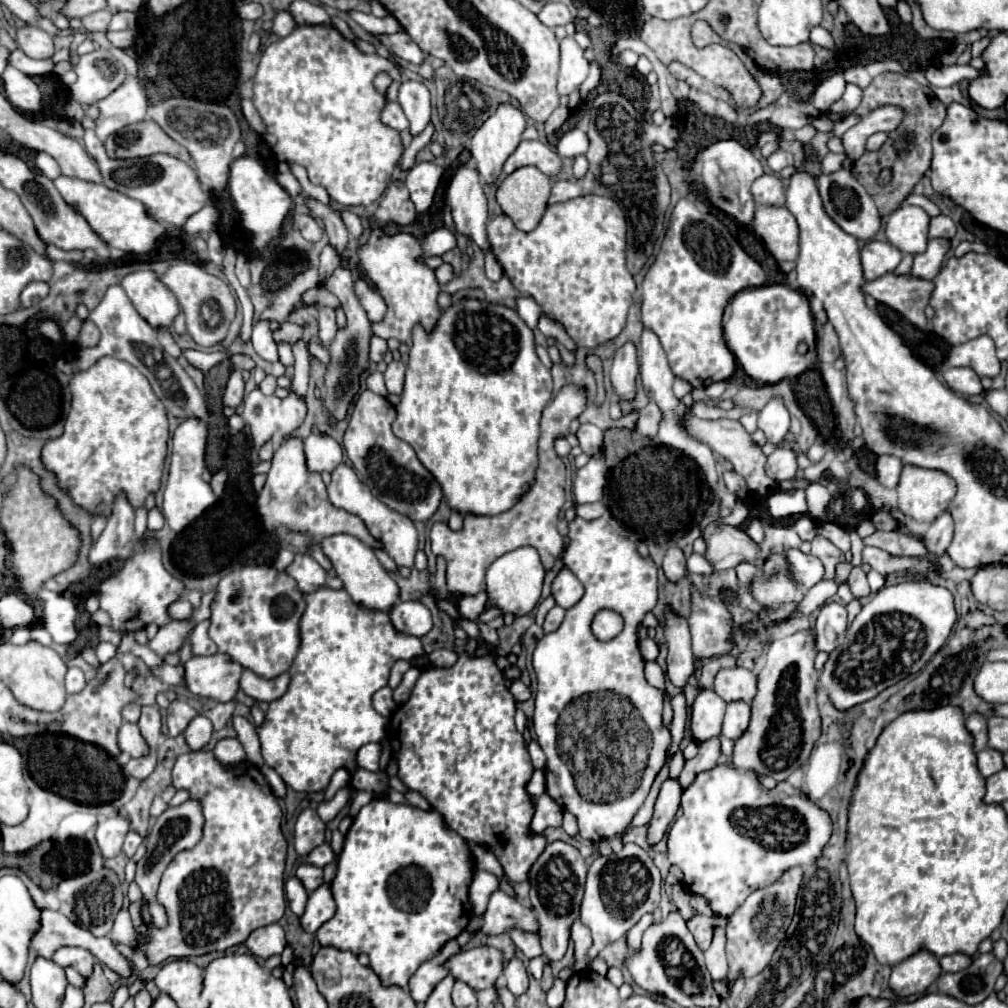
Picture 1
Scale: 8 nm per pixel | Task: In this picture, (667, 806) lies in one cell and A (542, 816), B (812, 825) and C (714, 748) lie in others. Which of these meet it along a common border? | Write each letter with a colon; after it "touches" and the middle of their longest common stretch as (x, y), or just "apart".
A: apart
B: touches (678, 813)
C: touches (680, 783)

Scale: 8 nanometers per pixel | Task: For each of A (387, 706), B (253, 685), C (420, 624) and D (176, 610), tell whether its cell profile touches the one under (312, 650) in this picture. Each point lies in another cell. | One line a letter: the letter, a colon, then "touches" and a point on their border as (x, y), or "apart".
A: touches (372, 704)
B: touches (285, 691)
C: touches (399, 631)
D: apart

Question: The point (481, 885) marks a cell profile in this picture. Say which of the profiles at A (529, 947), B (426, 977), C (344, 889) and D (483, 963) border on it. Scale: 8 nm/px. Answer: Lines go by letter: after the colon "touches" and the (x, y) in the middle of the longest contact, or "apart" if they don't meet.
A: apart
B: apart
C: touches (467, 891)
D: apart

